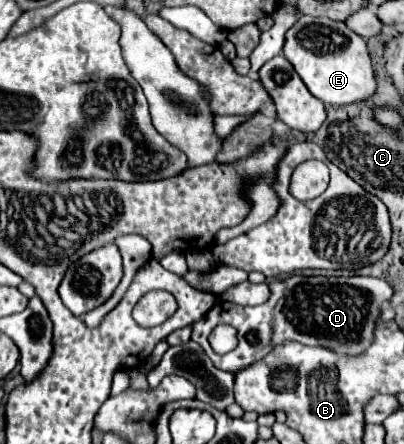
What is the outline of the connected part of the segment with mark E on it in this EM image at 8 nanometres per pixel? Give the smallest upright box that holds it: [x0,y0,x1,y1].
[284,16,376,106]

